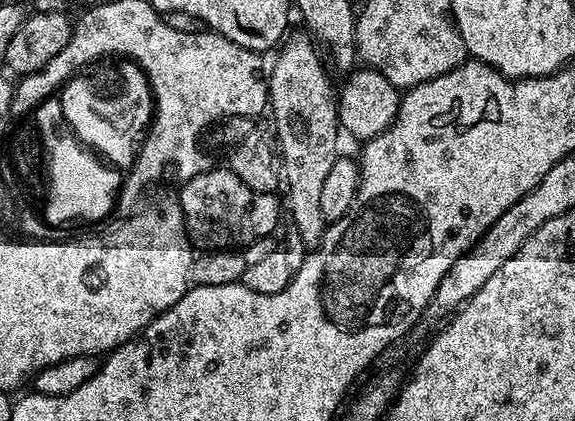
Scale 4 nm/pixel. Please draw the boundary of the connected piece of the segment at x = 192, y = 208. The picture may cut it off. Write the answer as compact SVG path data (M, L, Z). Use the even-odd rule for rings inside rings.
M208 167L203 170L202 173L198 173L196 177L186 178L182 182L183 190L177 194L177 200L179 202L179 206L181 207L181 211L183 212L183 224L187 230L187 236L194 248L199 251L214 251L217 249L233 249L236 251L242 250L244 247L251 245L257 239L261 239L262 237L272 236L276 231L275 224L279 221L279 203L281 207L281 201L275 193L254 193L253 190L245 183L241 183L241 179L237 176L230 167L223 167L223 169L214 169L214 167Z

